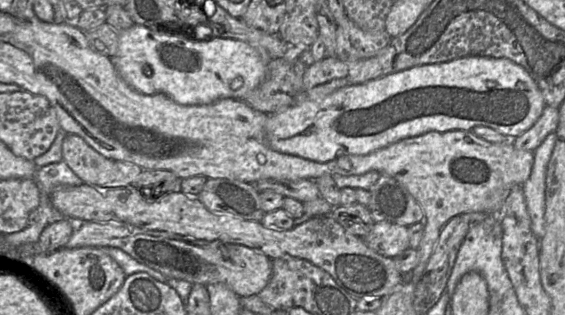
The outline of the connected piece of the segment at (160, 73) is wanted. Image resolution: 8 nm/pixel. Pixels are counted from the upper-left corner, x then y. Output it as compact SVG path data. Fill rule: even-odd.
M136 23L118 33L118 52L111 60L122 79L142 94L165 94L181 105L210 104L224 98L243 99L267 73L269 61L256 48L241 40L221 37L196 40L187 32L166 32Z

